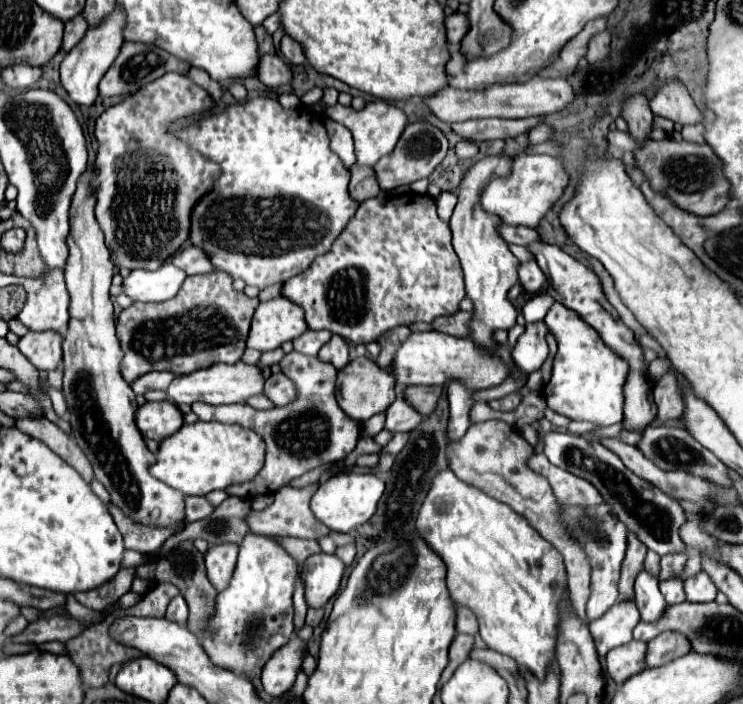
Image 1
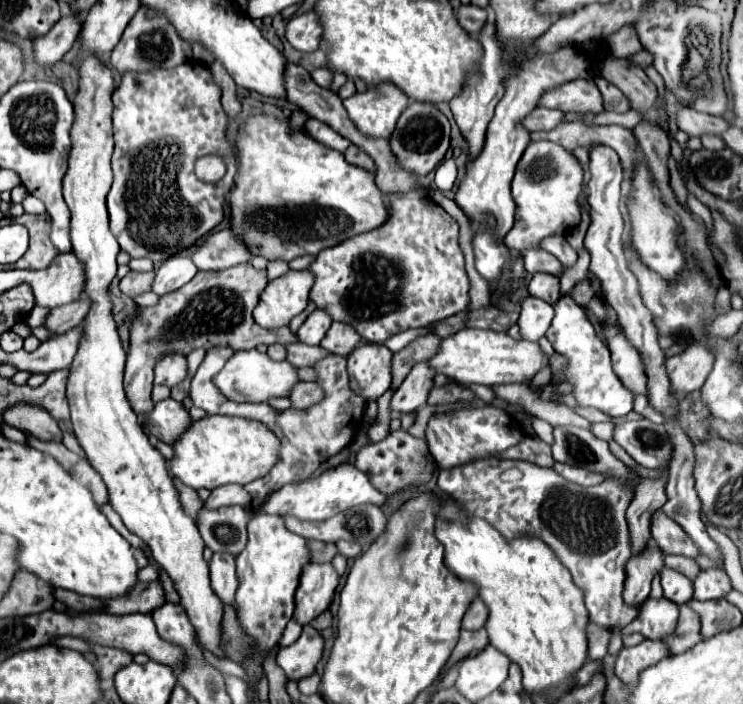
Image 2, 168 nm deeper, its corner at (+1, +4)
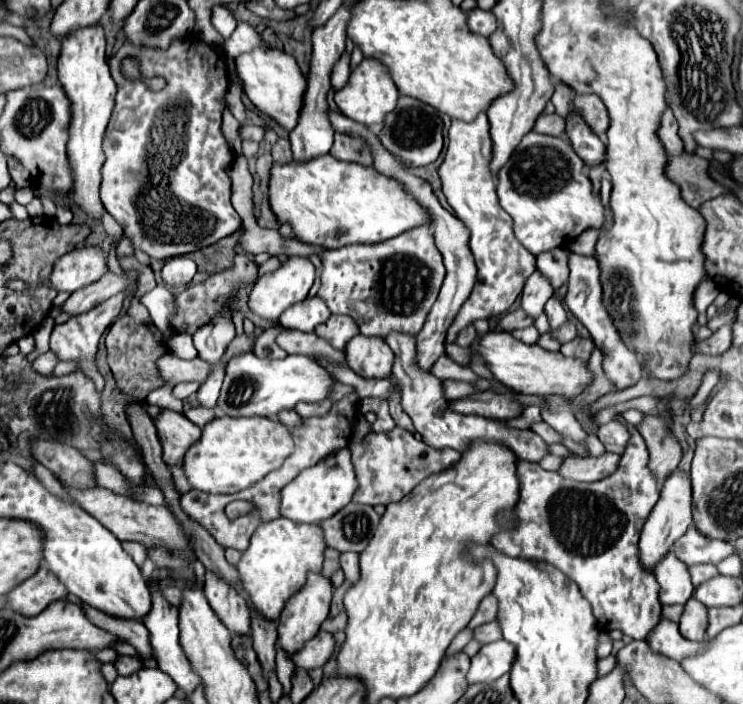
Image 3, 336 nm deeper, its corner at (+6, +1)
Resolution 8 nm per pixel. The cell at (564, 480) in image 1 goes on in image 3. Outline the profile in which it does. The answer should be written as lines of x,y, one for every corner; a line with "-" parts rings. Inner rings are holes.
604,452
602,456
596,458
566,458
564,466
560,468
560,474
570,480
578,482
596,482
602,480
618,470
620,456

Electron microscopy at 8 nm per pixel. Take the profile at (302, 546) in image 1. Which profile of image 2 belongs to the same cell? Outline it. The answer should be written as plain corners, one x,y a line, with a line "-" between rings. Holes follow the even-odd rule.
315,539
307,541
307,549
311,551
311,561
313,563
327,563
337,553
337,547
333,543
323,543
323,541
315,541

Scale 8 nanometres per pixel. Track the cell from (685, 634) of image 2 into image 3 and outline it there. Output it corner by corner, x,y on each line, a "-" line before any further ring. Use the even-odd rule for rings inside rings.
690,598
680,618
680,634
688,640
700,642
706,638
706,628
708,628
708,608
700,604
696,598

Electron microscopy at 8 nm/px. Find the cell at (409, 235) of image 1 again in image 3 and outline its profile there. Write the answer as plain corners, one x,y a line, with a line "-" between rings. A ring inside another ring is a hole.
422,226
386,242
328,250
322,256
322,286
318,296
326,300
330,312
354,318
364,336
386,338
386,332
392,330
418,334
440,292
444,276
442,254
428,226

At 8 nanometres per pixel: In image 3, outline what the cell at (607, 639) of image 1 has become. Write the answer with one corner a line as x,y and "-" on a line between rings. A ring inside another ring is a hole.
676,468
672,472
672,476
666,478
666,482
662,482
662,494
660,500
656,502
654,510
650,512
644,528
642,528
642,536
640,536
640,560
648,570
654,570
654,566
658,564
658,560
662,560
672,544
684,536
684,532
688,530
688,526
692,524
692,488
690,488
690,478
684,470

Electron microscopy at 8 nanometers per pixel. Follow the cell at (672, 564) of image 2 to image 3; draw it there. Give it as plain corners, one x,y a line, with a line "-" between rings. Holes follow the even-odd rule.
700,564
700,566
690,566
690,576
692,576
692,584
698,588
702,582
718,576
718,568
714,564

